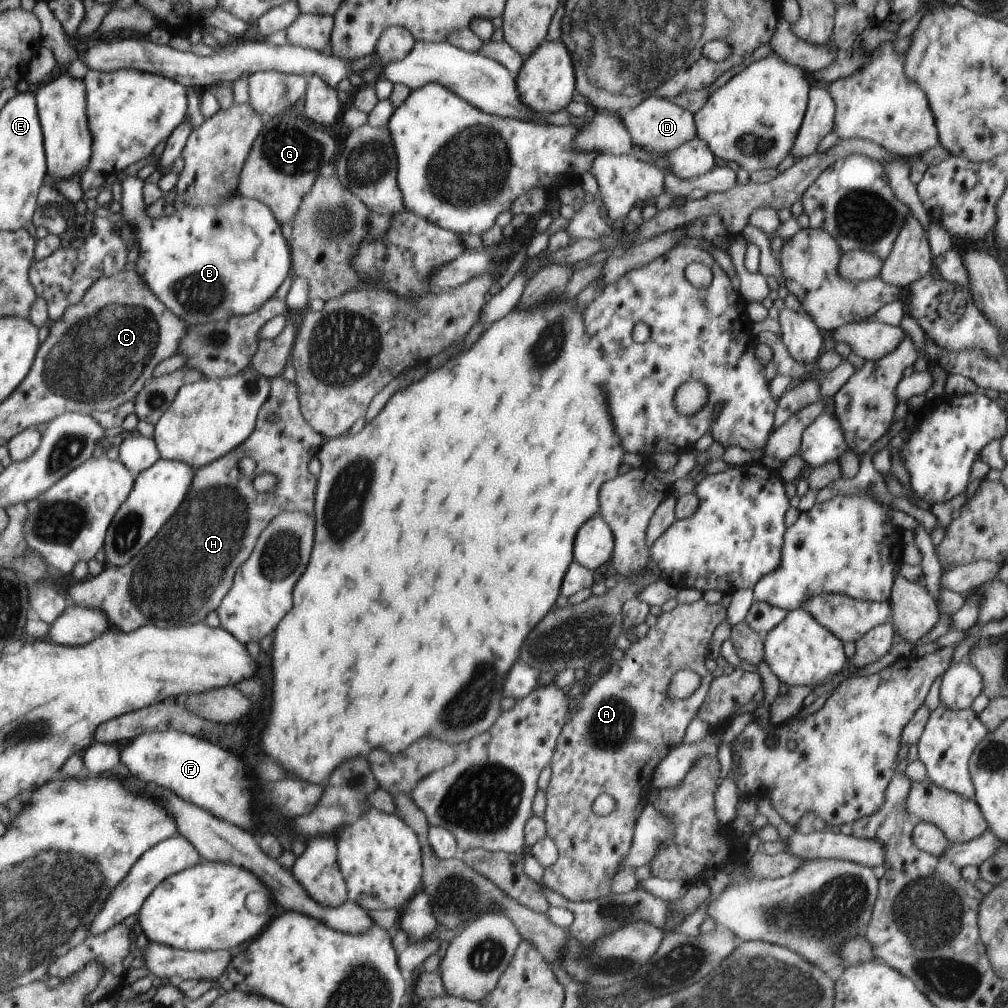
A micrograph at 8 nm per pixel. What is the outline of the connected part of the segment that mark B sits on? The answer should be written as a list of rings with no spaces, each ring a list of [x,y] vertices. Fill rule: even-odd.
[[[126,176],[122,180],[122,210],[116,220],[131,237],[136,272],[140,278],[147,282],[152,294],[186,324],[202,324],[254,313],[274,297],[284,279],[292,275],[289,242],[284,238],[275,215],[263,202],[236,194],[220,206],[184,206],[170,216],[163,213],[159,218],[151,219],[147,214],[144,184],[137,176]]]

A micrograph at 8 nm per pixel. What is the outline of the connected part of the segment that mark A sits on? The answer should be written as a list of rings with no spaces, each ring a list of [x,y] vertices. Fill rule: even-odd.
[[[703,598],[691,604],[680,603],[672,611],[662,613],[657,618],[656,625],[648,628],[646,636],[638,637],[638,641],[630,644],[629,648],[625,650],[622,660],[615,661],[614,664],[612,663],[608,671],[606,671],[588,692],[580,698],[580,702],[577,700],[576,712],[572,714],[570,722],[564,724],[562,732],[558,737],[556,749],[550,764],[552,768],[550,783],[548,783],[545,790],[547,806],[543,819],[545,822],[546,834],[557,844],[559,850],[559,856],[556,862],[554,862],[551,867],[546,867],[544,869],[541,881],[547,888],[550,888],[550,890],[554,890],[554,892],[561,894],[564,898],[571,901],[591,901],[596,900],[596,898],[608,896],[611,893],[610,886],[612,878],[621,870],[620,864],[624,862],[624,858],[628,856],[630,847],[632,846],[635,822],[638,818],[636,816],[636,808],[640,808],[640,804],[646,800],[646,798],[640,798],[640,796],[642,796],[642,790],[644,790],[644,786],[650,782],[652,774],[655,773],[656,766],[664,760],[664,757],[672,749],[682,743],[688,724],[697,716],[697,712],[700,710],[702,704],[704,704],[704,699],[708,696],[708,691],[714,678],[710,670],[706,669],[704,661],[707,658],[708,644],[710,644],[710,640],[712,640],[714,629],[726,616],[727,608],[724,608],[720,602],[717,604],[708,604]],[[679,670],[692,670],[692,672],[696,672],[696,674],[700,676],[700,686],[696,689],[696,692],[682,700],[678,698],[668,698],[667,694],[667,686],[670,686],[671,676],[674,676]],[[600,794],[608,794],[608,796],[612,796],[616,802],[615,810],[613,810],[611,814],[608,814],[608,816],[598,816],[594,813],[594,810],[592,810],[592,804],[594,804],[594,800],[596,800]]]

